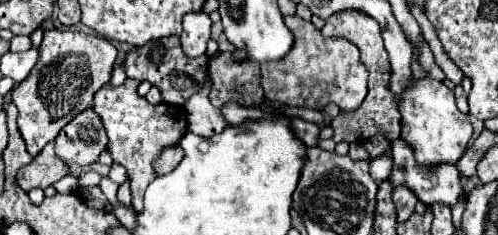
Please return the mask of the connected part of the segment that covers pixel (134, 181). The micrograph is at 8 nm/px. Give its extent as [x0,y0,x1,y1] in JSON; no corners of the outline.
[93,80,187,212]

